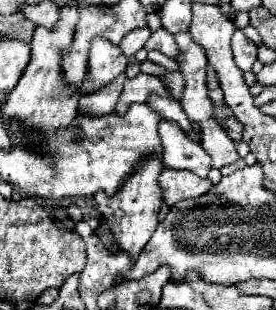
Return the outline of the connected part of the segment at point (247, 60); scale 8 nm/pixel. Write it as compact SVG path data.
M235 30L233 38L231 38L231 48L233 48L235 64L243 72L249 72L257 60L257 46L249 38L245 38L245 34L241 30Z

